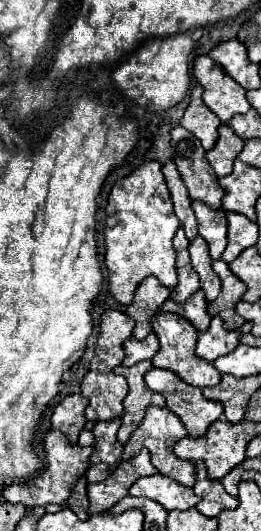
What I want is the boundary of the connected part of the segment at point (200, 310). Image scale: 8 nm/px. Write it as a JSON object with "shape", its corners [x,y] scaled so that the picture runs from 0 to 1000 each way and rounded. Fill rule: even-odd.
{"shape":[[[751,548],[736,552],[705,571],[682,574],[682,582],[697,586],[697,593],[774,627],[782,620],[797,620],[805,612],[805,593],[789,589],[789,563],[782,563],[782,548]]]}

